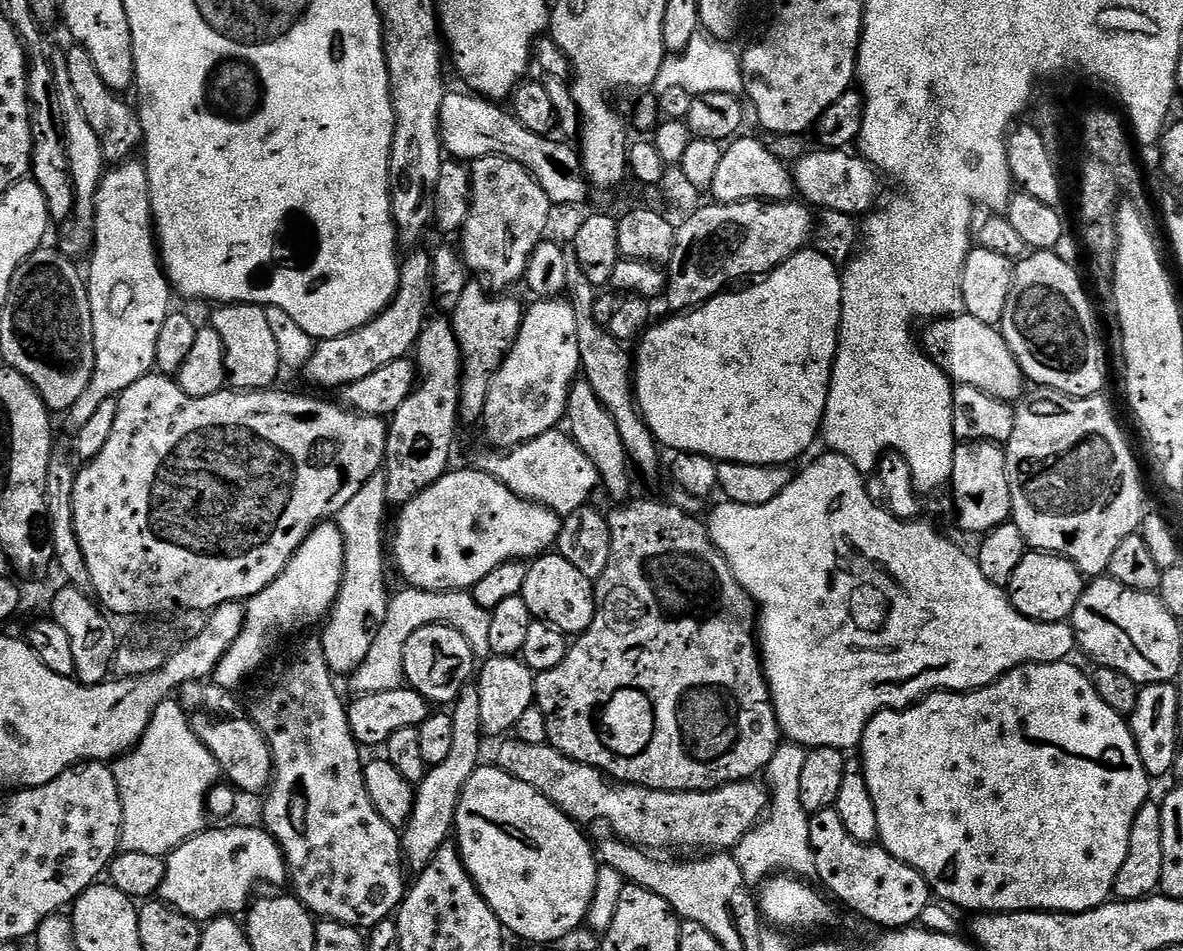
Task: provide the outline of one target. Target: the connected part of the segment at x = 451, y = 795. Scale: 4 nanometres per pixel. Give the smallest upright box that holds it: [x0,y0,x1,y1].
[402,683,484,873]

